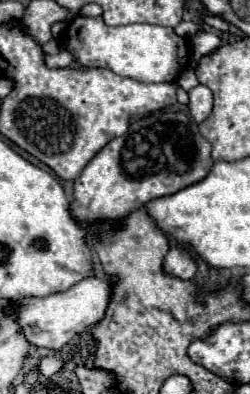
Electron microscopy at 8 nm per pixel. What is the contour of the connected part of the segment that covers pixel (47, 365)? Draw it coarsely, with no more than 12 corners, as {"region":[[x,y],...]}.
{"region":[[54,355],[42,357],[38,369],[42,375],[52,377],[64,363]]}

